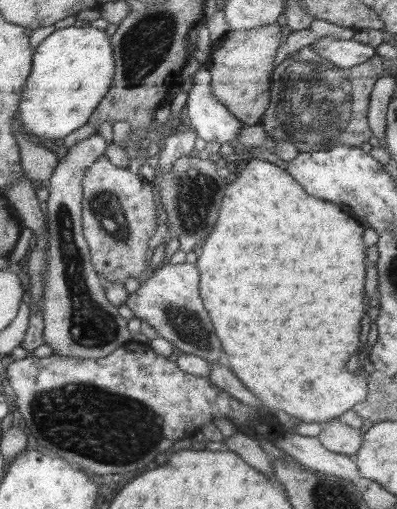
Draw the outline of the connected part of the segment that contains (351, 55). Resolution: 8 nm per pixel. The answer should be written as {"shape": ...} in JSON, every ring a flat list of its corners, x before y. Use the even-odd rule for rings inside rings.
{"shape":[[322,37,313,42,311,47,320,58,332,62,338,68,358,67,373,58,377,52,371,47,356,40,338,40,334,37]]}

